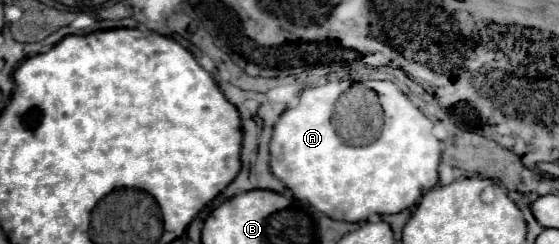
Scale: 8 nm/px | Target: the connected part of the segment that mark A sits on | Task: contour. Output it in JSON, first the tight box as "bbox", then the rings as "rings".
{"bbox":[270,81,440,223],"rings":[[[350,81],[326,83],[320,87],[310,87],[300,93],[296,107],[286,109],[278,123],[274,125],[274,135],[270,141],[270,171],[292,191],[296,199],[310,205],[316,211],[328,215],[336,221],[358,223],[366,221],[372,213],[388,215],[400,213],[412,207],[424,191],[432,189],[438,183],[438,166],[440,165],[440,141],[432,133],[432,121],[410,103],[410,99],[392,83],[392,81],[368,81],[368,87],[374,89],[380,97],[384,109],[384,127],[380,137],[366,147],[346,145],[334,131],[332,111],[340,93]]]}

